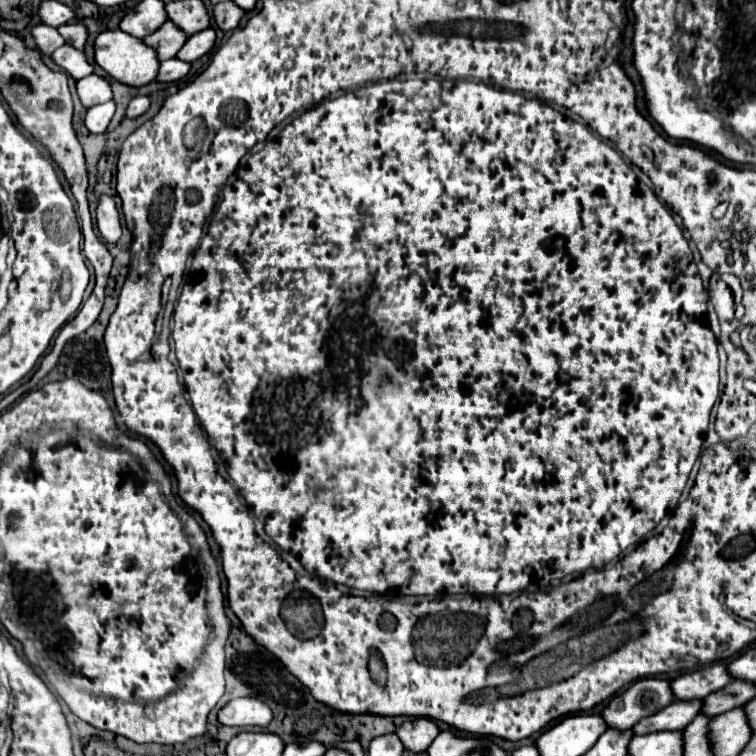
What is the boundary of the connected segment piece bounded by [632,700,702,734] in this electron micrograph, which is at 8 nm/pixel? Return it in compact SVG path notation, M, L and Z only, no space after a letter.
M674 700L670 706L662 708L654 716L642 718L632 730L636 734L650 734L658 730L682 730L690 720L694 720L696 714L702 710L702 700Z

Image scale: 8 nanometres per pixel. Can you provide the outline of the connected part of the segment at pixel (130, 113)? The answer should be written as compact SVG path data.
M136 96L136 98L132 98L132 102L128 104L126 116L128 116L128 118L138 118L138 116L142 116L148 108L150 108L150 98L148 98L148 96Z

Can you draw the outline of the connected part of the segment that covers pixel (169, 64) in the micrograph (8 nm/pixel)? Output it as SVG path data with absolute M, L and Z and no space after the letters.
M170 58L170 60L162 62L160 72L158 72L158 80L160 82L174 82L174 80L184 78L188 74L188 70L190 70L188 62L178 60L178 58Z

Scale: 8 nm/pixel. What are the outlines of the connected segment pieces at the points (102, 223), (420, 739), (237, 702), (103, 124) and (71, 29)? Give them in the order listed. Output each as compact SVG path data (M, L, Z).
M110 196L100 198L96 222L98 222L98 230L100 230L100 236L104 238L104 242L116 244L120 240L120 236L122 236L120 216L118 216L116 204L114 204L114 200Z
M414 718L414 720L404 722L396 730L396 734L400 736L404 748L412 752L424 752L434 742L434 738L440 734L440 728L430 718Z
M234 698L220 712L218 720L224 726L266 726L266 724L238 724L242 720L272 720L272 712L266 702L258 698Z
M110 100L110 102L104 102L104 104L92 106L88 110L88 114L86 114L84 124L86 124L86 128L90 132L104 134L106 128L108 128L108 124L110 124L110 120L112 120L112 116L114 116L114 102Z
M76 22L76 24L64 24L58 28L58 32L64 36L64 40L68 44L72 44L74 48L78 50L84 50L84 44L88 40L88 28L82 24L82 22Z

